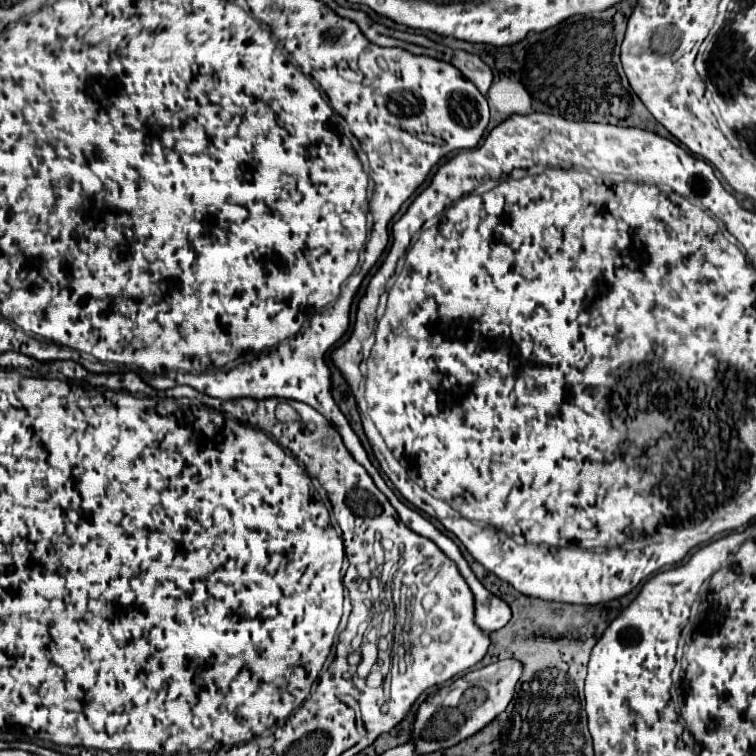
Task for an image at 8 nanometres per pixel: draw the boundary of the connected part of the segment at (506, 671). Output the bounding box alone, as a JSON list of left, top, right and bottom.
[410,658,522,754]

